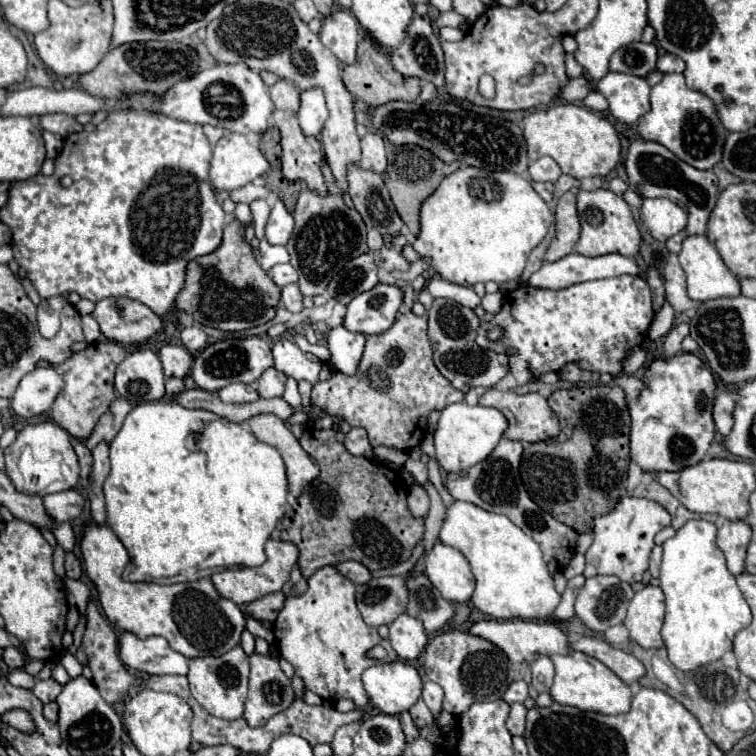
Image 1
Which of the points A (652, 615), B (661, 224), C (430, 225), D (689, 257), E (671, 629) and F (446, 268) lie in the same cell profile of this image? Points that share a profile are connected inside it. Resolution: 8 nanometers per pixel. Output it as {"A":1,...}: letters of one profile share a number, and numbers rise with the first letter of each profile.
{"A":1,"B":2,"C":3,"D":4,"E":5,"F":3}

